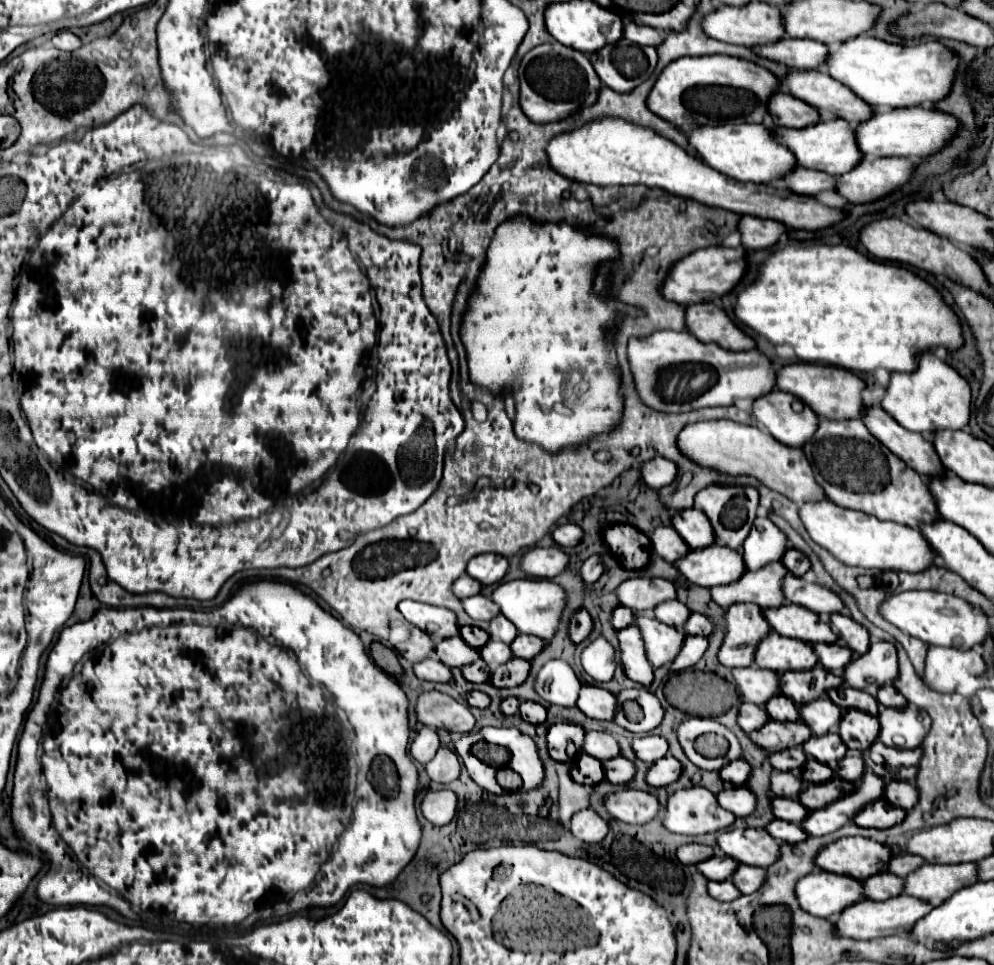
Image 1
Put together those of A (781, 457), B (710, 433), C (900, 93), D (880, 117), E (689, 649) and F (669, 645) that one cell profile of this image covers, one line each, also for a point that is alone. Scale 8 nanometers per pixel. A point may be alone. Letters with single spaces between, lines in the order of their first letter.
A B
C
D
E
F

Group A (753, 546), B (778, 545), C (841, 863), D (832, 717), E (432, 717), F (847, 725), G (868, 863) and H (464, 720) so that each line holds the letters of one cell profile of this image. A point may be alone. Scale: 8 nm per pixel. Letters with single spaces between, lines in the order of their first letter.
A B
C G
D
E H
F

